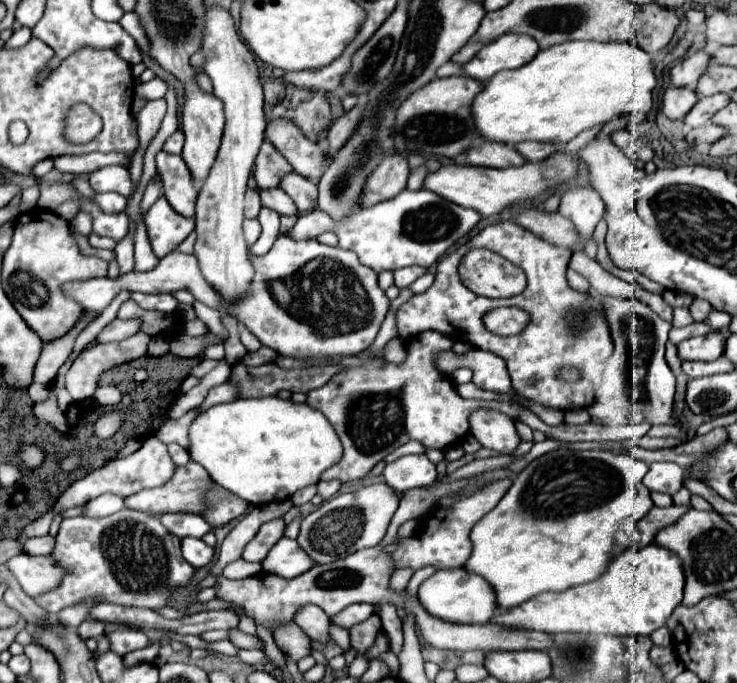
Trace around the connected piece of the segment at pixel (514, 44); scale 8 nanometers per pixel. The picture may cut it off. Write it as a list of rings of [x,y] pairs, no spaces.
[[[507,33],[489,45],[485,45],[469,63],[463,65],[463,73],[473,79],[489,81],[503,69],[519,69],[529,63],[539,51],[539,45],[529,35]]]

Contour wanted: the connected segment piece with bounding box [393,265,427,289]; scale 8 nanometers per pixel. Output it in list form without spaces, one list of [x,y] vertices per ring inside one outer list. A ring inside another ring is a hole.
[[[403,267],[403,269],[397,269],[393,275],[395,275],[395,285],[401,289],[401,287],[409,287],[417,277],[421,277],[423,273],[427,273],[425,267]]]

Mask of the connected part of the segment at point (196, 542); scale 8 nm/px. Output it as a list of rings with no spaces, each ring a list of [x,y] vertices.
[[[185,537],[181,539],[181,549],[183,549],[183,557],[193,565],[193,567],[205,567],[211,557],[213,557],[213,547],[205,545],[201,539],[195,537]]]

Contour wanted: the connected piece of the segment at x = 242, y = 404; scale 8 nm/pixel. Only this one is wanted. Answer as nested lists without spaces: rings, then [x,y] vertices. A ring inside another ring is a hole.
[[[277,397],[267,399],[235,399],[201,411],[195,421],[189,425],[189,457],[203,465],[211,479],[223,489],[231,491],[239,499],[251,505],[267,505],[271,501],[285,501],[295,491],[305,489],[319,481],[319,475],[339,461],[343,453],[339,437],[335,435],[331,423],[319,415],[313,407],[305,403],[293,403],[291,399],[283,401]]]

